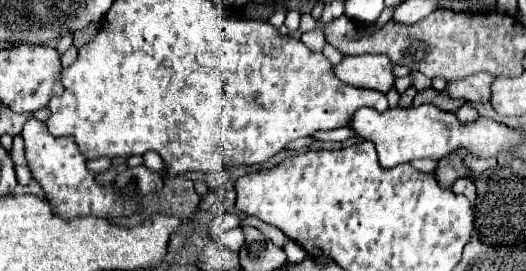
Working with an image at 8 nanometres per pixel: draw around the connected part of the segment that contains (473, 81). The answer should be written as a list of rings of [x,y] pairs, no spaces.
[[[476,73],[472,77],[464,77],[458,81],[448,81],[446,93],[450,97],[462,97],[472,103],[490,103],[490,85],[494,77],[488,73]]]

